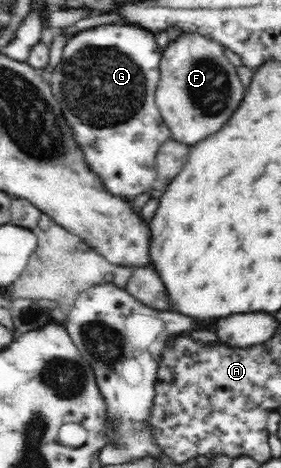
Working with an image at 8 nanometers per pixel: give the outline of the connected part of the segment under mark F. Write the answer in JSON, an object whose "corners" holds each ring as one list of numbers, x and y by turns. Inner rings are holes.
{"corners":[[184,33,162,49,160,81,156,90,158,109,168,123,172,139,182,143,198,143,224,127,224,121,240,107,244,85,236,67,224,54,224,46,198,33]]}

